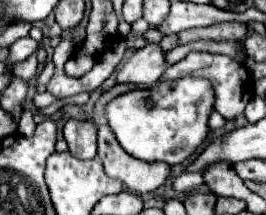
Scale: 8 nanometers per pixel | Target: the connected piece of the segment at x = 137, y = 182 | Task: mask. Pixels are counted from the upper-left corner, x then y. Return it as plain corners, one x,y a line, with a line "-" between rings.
98,124
98,156
104,164
104,172
110,178
118,178
128,190
136,194
152,192
164,184
170,166
162,162
142,162
120,148
112,130
106,124

